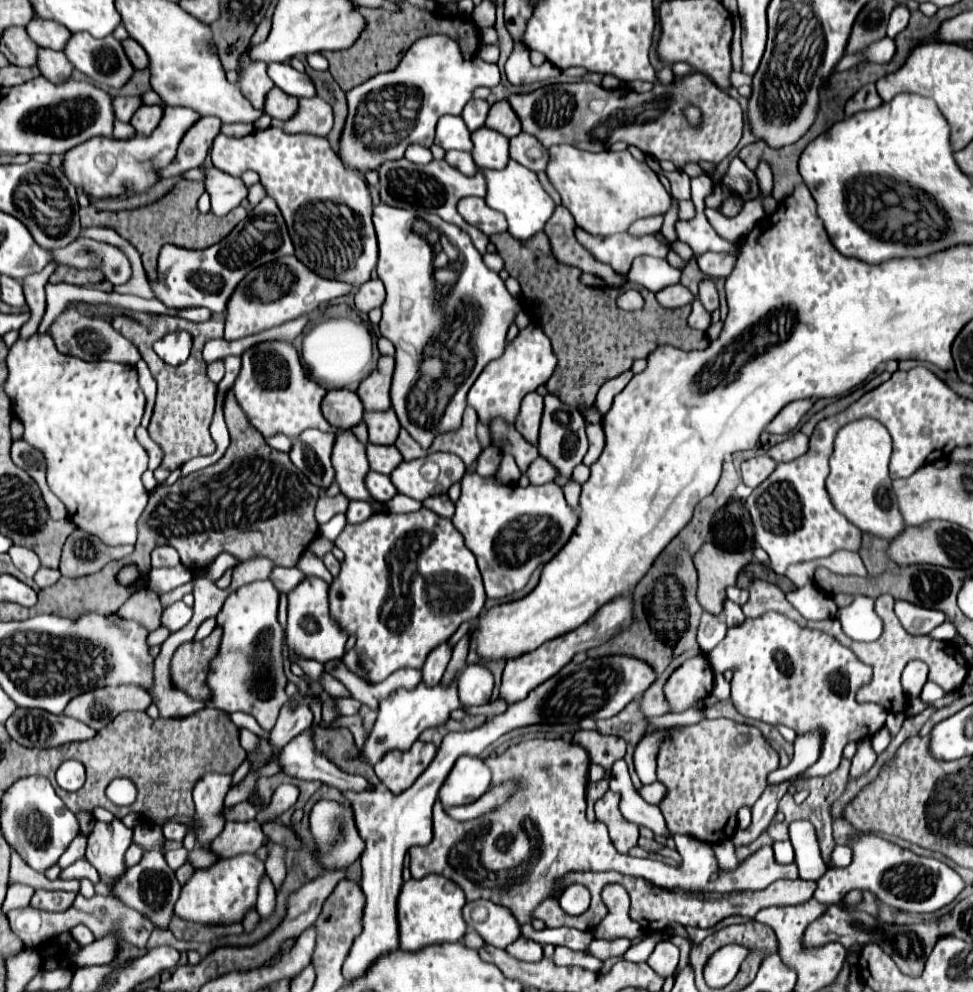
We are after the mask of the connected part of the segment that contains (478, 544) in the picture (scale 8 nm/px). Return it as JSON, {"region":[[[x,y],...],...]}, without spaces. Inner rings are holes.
{"region":[[[467,473],[461,479],[461,497],[455,503],[453,525],[459,529],[459,533],[465,537],[465,545],[477,557],[477,565],[483,575],[487,597],[503,597],[525,587],[527,559],[529,563],[535,563],[535,567],[539,563],[547,563],[569,541],[577,525],[577,517],[579,517],[579,509],[571,509],[565,503],[563,489],[553,481],[547,485],[511,487],[497,483],[493,477],[479,477],[477,473]]]}

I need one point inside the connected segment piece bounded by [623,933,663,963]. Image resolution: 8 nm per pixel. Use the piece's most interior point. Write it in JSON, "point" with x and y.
{"point":[640,952]}

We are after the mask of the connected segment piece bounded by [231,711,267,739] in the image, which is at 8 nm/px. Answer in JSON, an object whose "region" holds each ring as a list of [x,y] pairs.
{"region":[[[237,711],[237,713],[233,713],[231,715],[231,721],[237,725],[237,727],[247,727],[249,731],[253,731],[255,735],[259,735],[259,737],[267,737],[267,731],[261,731],[259,729],[259,725],[255,723],[255,719],[253,717],[249,717],[247,713],[241,713],[241,711]]]}

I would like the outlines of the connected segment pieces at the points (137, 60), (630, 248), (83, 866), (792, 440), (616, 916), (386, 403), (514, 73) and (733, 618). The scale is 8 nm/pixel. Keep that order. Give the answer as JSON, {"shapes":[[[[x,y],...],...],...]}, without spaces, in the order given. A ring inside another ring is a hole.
{"shapes":[[[[129,37],[129,39],[123,39],[121,45],[123,45],[125,55],[129,57],[129,61],[133,61],[133,67],[147,67],[149,59],[147,59],[143,47],[141,47],[137,41],[133,41],[133,39]]],[[[575,227],[575,237],[591,255],[595,255],[597,261],[611,265],[619,273],[627,273],[629,265],[639,255],[667,257],[669,251],[655,235],[631,237],[629,233],[621,233],[611,237],[595,237],[585,233],[581,227]]],[[[86,858],[79,859],[74,864],[64,868],[60,874],[60,878],[88,878],[94,885],[100,882],[100,876],[97,870],[86,860]]],[[[797,431],[791,437],[787,437],[785,441],[775,443],[767,451],[767,455],[773,457],[777,463],[781,463],[781,461],[793,461],[793,459],[801,457],[807,451],[807,445],[809,445],[809,437],[803,435],[801,431]]],[[[609,883],[605,887],[605,891],[601,891],[601,899],[607,905],[609,913],[593,930],[596,938],[627,937],[627,939],[635,939],[643,933],[641,925],[637,925],[637,921],[631,921],[631,917],[629,917],[629,895],[627,895],[625,887],[617,885],[617,883]]],[[[381,355],[371,375],[361,381],[357,395],[361,397],[365,411],[385,411],[391,407],[389,387],[391,387],[393,367],[395,367],[395,359],[389,355]]],[[[515,43],[515,49],[505,63],[505,75],[507,75],[509,83],[513,83],[513,85],[545,81],[549,77],[557,77],[559,73],[561,71],[555,65],[551,65],[549,61],[543,63],[541,67],[531,65],[529,49],[525,49],[525,45],[521,45],[521,43]]],[[[725,599],[725,605],[723,605],[723,615],[725,615],[725,623],[727,623],[729,627],[735,627],[735,625],[743,623],[743,619],[745,619],[745,615],[743,615],[741,607],[739,607],[737,603],[729,601],[729,599]]]]}

